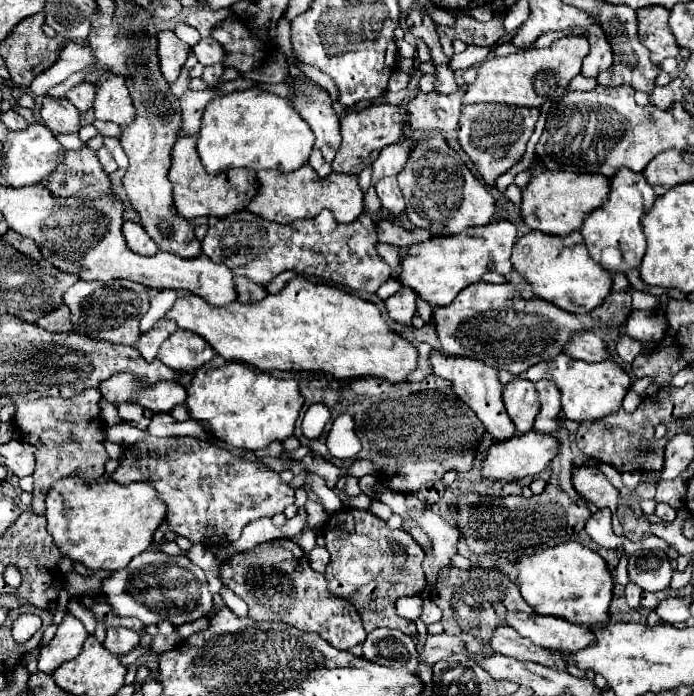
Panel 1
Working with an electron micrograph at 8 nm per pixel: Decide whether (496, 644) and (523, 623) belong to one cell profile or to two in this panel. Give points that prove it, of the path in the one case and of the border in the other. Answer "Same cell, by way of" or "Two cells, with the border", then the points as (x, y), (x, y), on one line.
Two cells, with the border (502, 621), (507, 626), (514, 628), (519, 636), (531, 640), (537, 646), (550, 649), (552, 652)

